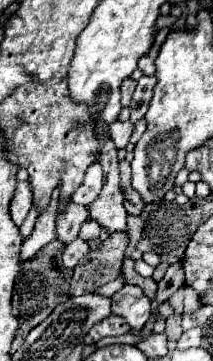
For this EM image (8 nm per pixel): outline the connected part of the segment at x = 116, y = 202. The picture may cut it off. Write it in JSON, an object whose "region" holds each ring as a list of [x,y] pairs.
{"region":[[[111,139],[103,141],[99,163],[103,167],[105,179],[103,179],[103,189],[99,197],[89,205],[89,215],[107,233],[127,231],[127,223],[125,223],[127,211],[123,209],[123,191],[119,185],[119,159]]]}

